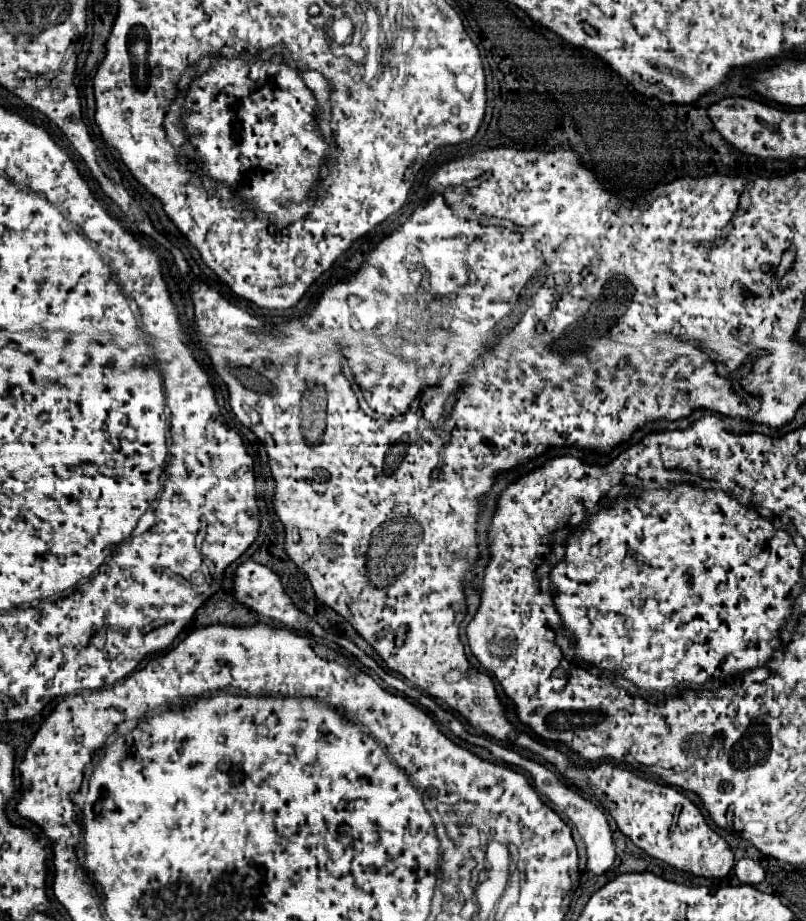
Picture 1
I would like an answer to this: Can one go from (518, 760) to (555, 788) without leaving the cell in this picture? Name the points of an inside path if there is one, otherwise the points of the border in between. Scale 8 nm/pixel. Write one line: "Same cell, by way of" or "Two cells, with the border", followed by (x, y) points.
Same cell, by way of (540, 776), (542, 788)

